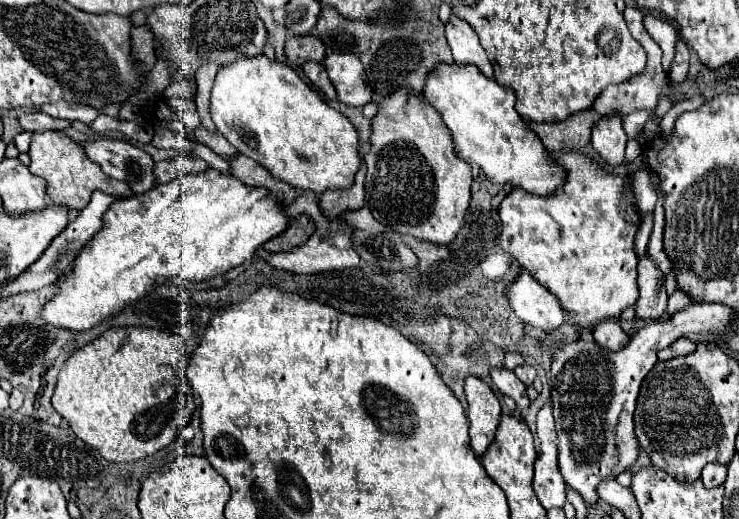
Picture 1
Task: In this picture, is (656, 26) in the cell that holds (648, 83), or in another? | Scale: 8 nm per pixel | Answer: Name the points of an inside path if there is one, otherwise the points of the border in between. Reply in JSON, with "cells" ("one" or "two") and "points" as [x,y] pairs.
{"cells":"two","points":[[646,12],[643,18],[644,27],[650,34],[650,37],[660,46],[662,50],[661,64],[667,70]]}

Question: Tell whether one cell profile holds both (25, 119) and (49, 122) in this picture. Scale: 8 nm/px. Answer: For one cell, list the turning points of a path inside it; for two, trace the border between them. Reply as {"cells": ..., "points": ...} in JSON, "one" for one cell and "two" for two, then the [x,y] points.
{"cells":"one","points":[[36,125]]}

